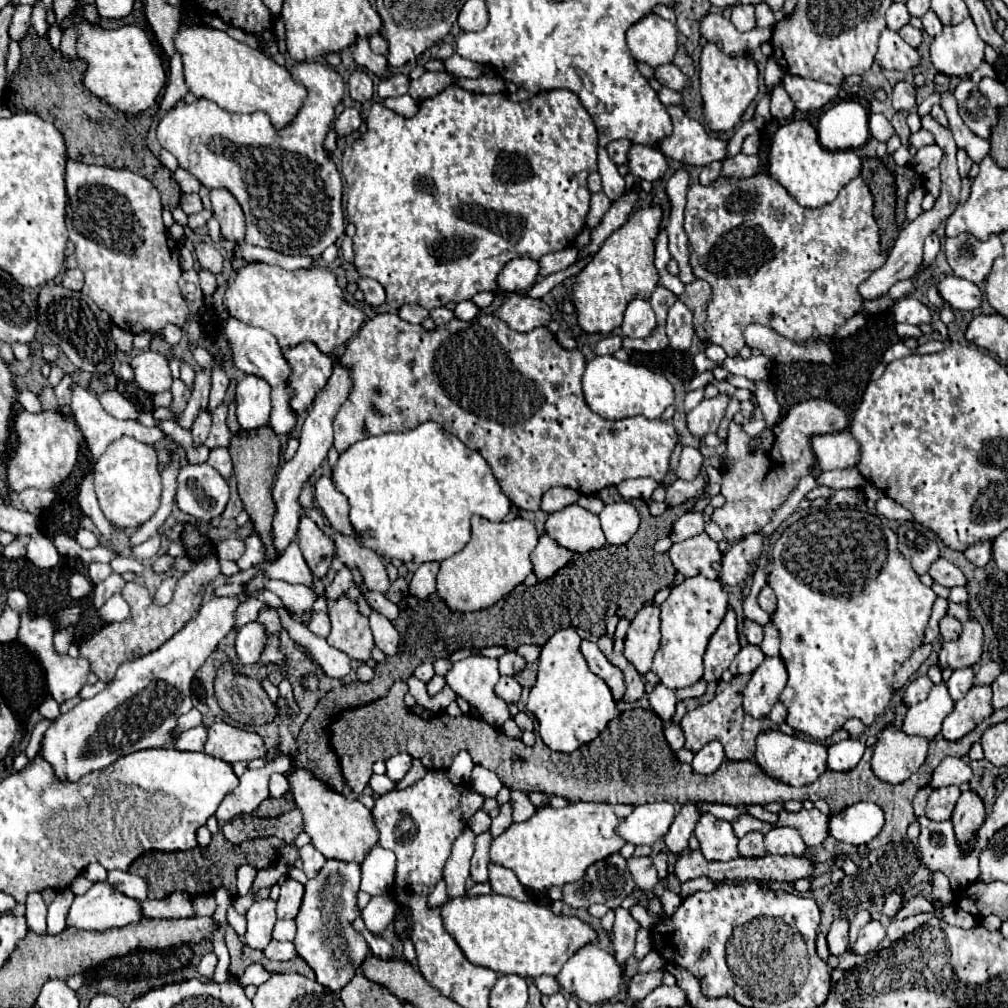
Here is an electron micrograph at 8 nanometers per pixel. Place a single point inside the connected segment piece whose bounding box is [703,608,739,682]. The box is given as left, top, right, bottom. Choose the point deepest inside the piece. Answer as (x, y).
(723, 647)

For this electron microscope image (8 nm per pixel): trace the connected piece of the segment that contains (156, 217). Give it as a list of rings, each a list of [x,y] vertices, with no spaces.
[[[67,160],[65,182],[69,196],[67,202],[69,240],[75,244],[75,258],[85,274],[85,286],[81,292],[89,296],[103,312],[107,312],[119,328],[131,334],[151,332],[153,336],[163,338],[163,328],[167,324],[183,328],[187,324],[189,310],[177,286],[177,280],[181,276],[179,248],[163,226],[161,220],[163,208],[157,188],[147,178],[131,170],[89,166],[75,160]]]

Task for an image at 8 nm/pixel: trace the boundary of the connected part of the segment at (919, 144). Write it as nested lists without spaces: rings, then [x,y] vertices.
[[[919,130],[919,132],[915,132],[915,134],[911,134],[909,136],[909,148],[913,146],[913,148],[923,148],[923,146],[929,146],[933,142],[933,134],[931,132],[927,132],[927,130]]]

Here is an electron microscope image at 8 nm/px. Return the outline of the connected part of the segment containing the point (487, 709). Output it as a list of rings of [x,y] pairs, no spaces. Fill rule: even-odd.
[[[469,656],[465,660],[459,660],[453,664],[453,668],[449,670],[449,674],[445,676],[447,684],[461,696],[465,698],[475,716],[483,718],[487,724],[495,726],[495,728],[501,728],[501,724],[507,720],[507,718],[513,718],[507,710],[507,704],[495,694],[495,686],[497,686],[497,680],[499,680],[499,670],[497,670],[497,660],[495,658],[483,658],[483,656]]]

